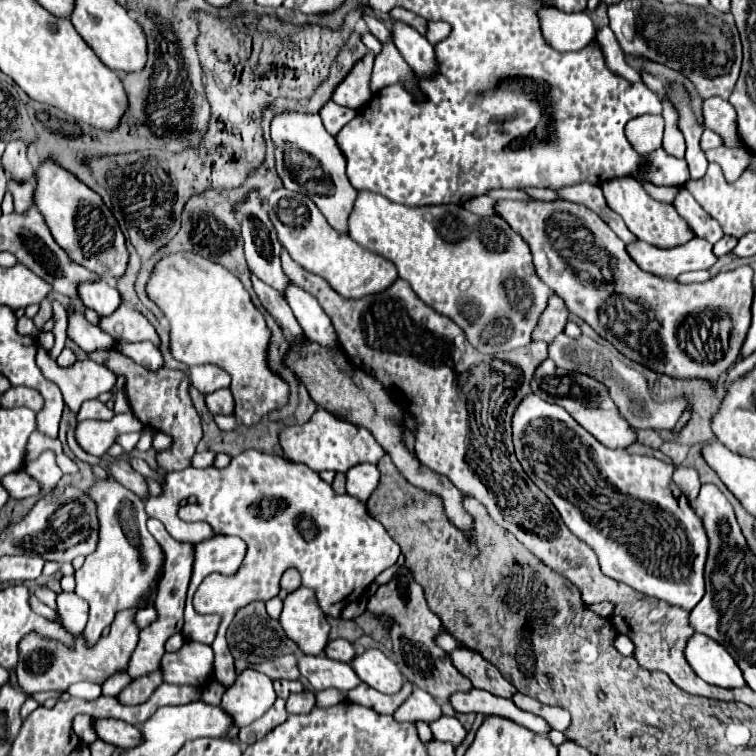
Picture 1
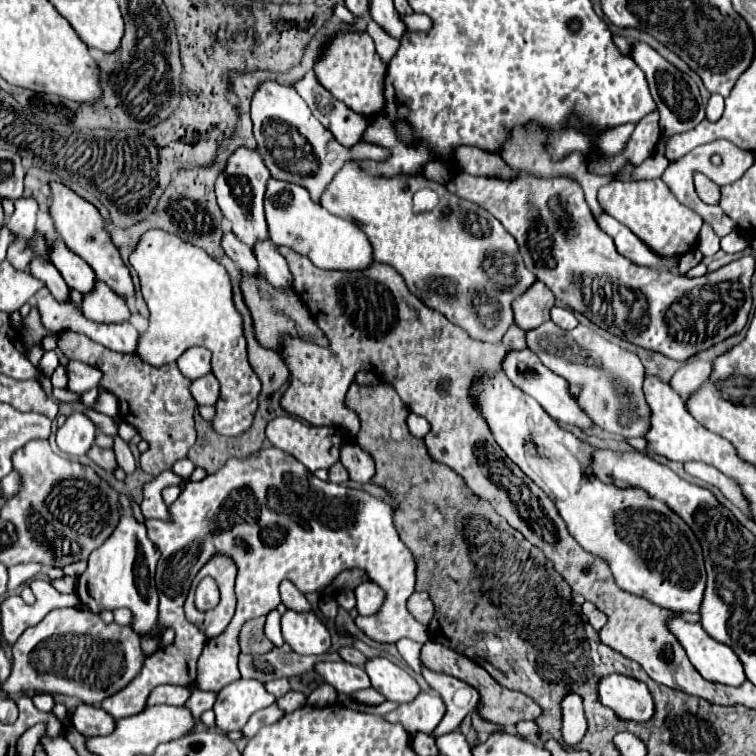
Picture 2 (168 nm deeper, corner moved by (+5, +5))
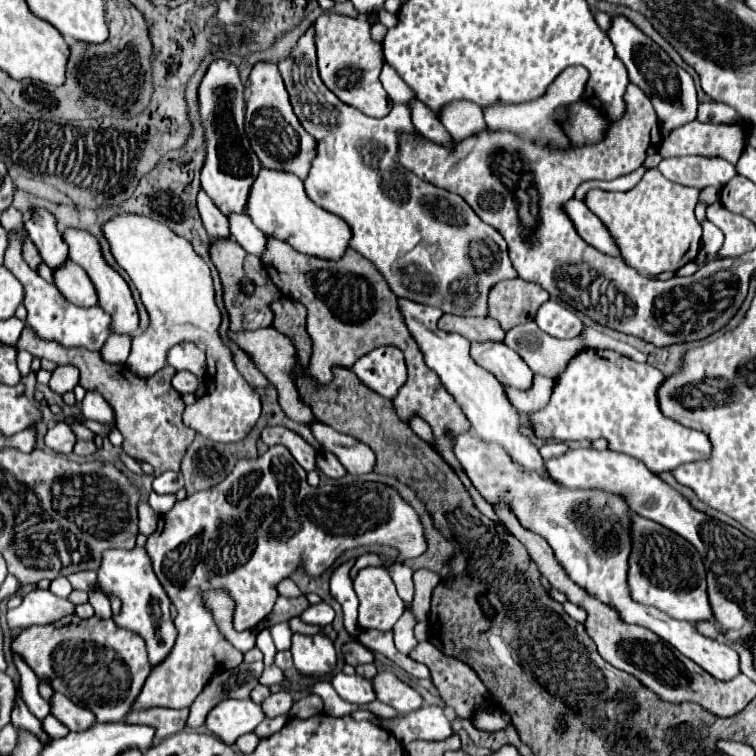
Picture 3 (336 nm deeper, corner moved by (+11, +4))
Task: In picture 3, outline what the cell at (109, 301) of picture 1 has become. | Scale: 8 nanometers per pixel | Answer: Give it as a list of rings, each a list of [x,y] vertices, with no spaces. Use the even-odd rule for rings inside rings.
[[[46,208],[34,209],[32,218],[26,218],[24,228],[50,268],[58,268],[66,262],[68,244],[64,244],[62,232],[56,228],[56,218]]]

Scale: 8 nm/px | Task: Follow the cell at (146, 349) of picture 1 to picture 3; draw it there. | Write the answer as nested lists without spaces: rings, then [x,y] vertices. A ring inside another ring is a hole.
[[[10,234],[10,246],[6,250],[4,266],[22,282],[24,286],[24,306],[28,310],[26,326],[36,334],[40,340],[54,340],[64,348],[88,348],[100,350],[106,338],[110,336],[110,314],[104,312],[100,306],[80,308],[68,302],[54,284],[48,284],[40,278],[22,258],[22,238],[18,234]]]

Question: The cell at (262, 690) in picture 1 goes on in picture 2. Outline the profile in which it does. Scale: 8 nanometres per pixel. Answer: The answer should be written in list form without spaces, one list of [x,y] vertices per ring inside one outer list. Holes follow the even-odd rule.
[[[238,679],[226,685],[216,697],[216,725],[224,733],[240,731],[254,711],[260,711],[274,701],[276,697],[270,695],[264,683],[258,683],[258,679]]]

